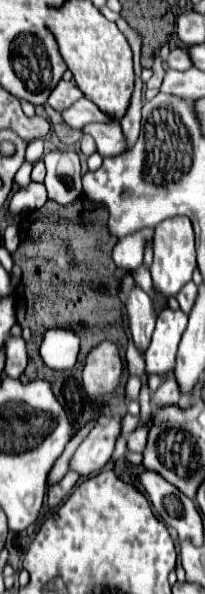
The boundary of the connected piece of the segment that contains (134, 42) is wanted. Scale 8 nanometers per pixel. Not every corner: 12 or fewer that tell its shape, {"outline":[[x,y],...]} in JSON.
{"outline":[[125,19],[117,21],[117,27],[127,37],[135,55],[135,75],[141,75],[141,35],[129,27]]}

